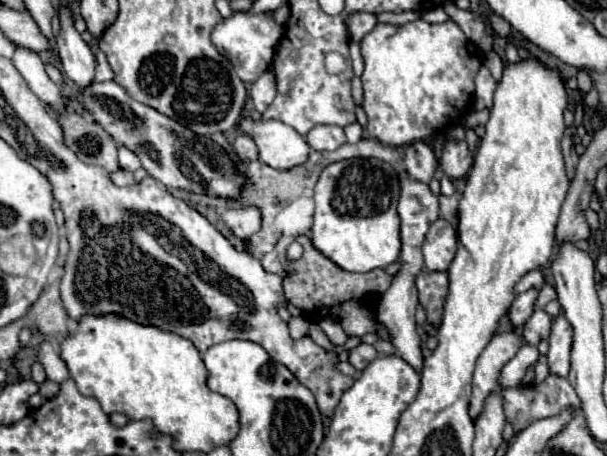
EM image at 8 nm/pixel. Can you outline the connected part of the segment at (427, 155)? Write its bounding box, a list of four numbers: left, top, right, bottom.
[404,140,438,184]

